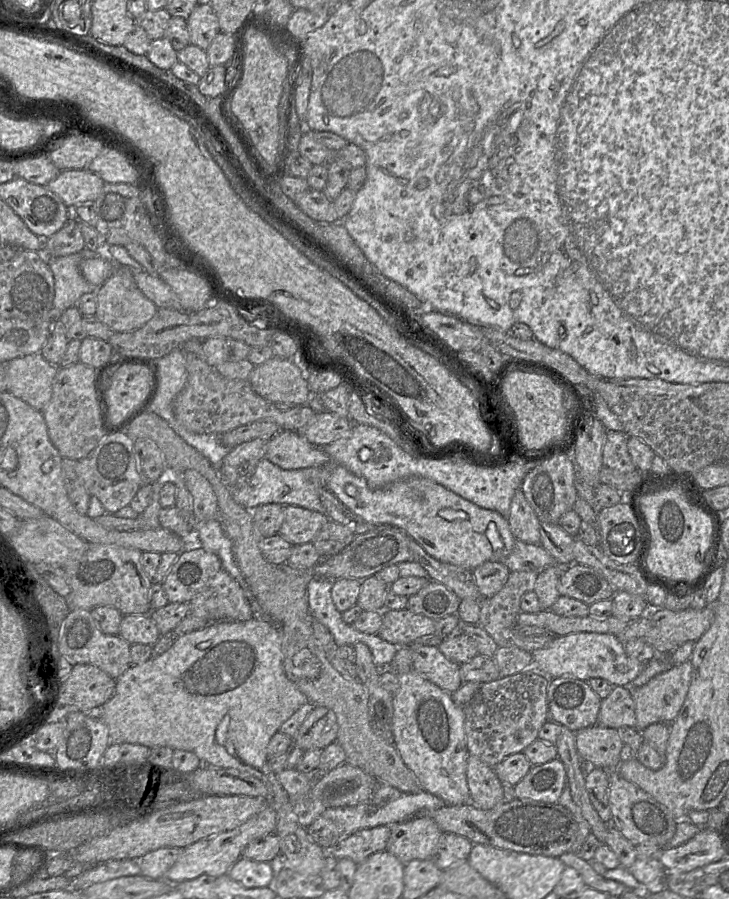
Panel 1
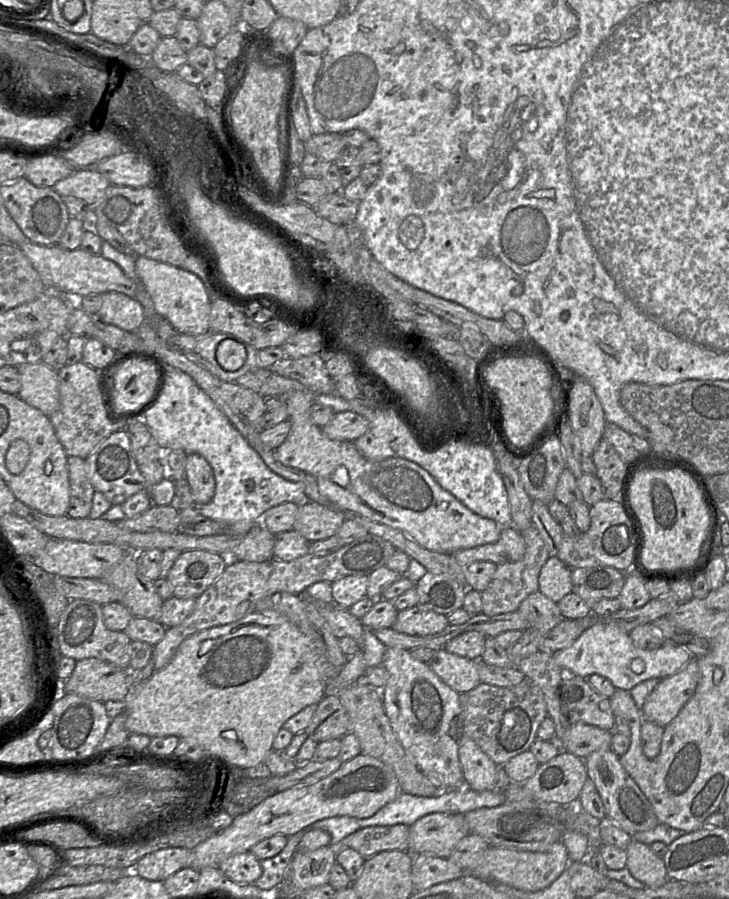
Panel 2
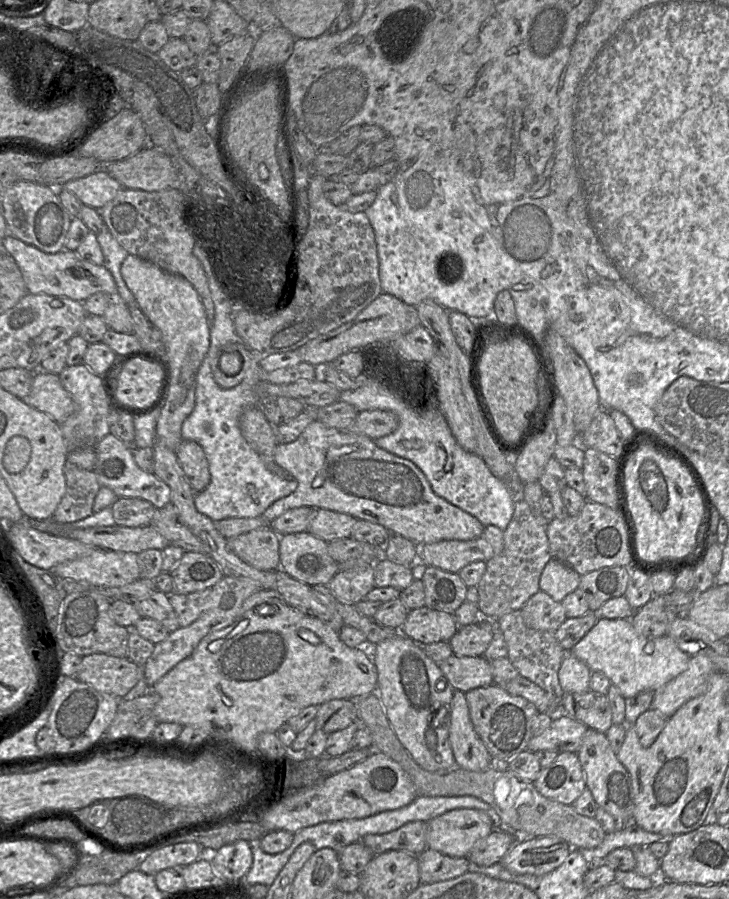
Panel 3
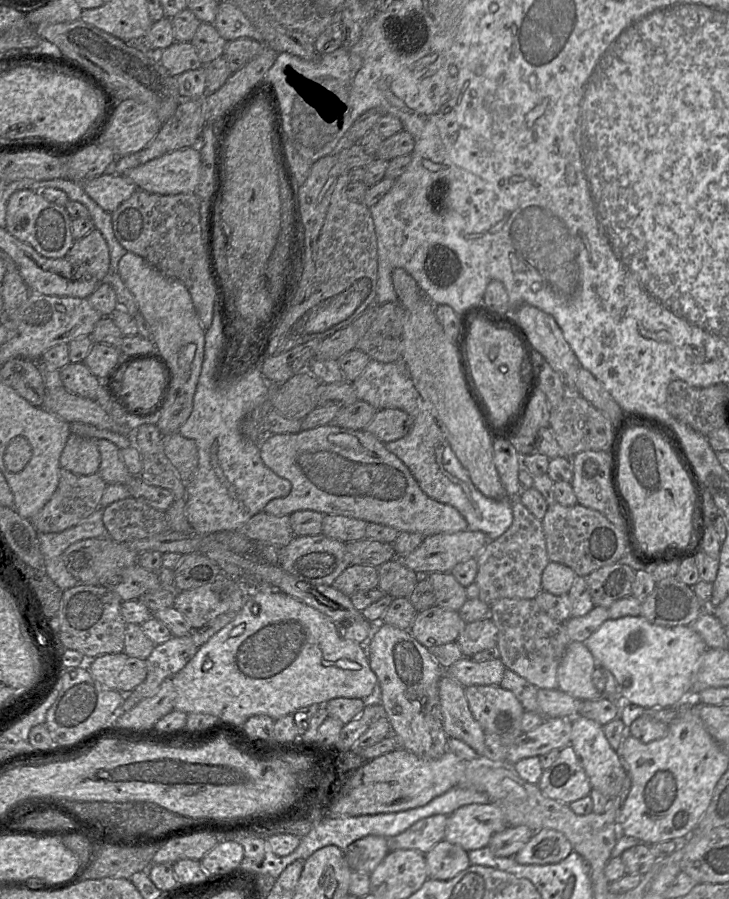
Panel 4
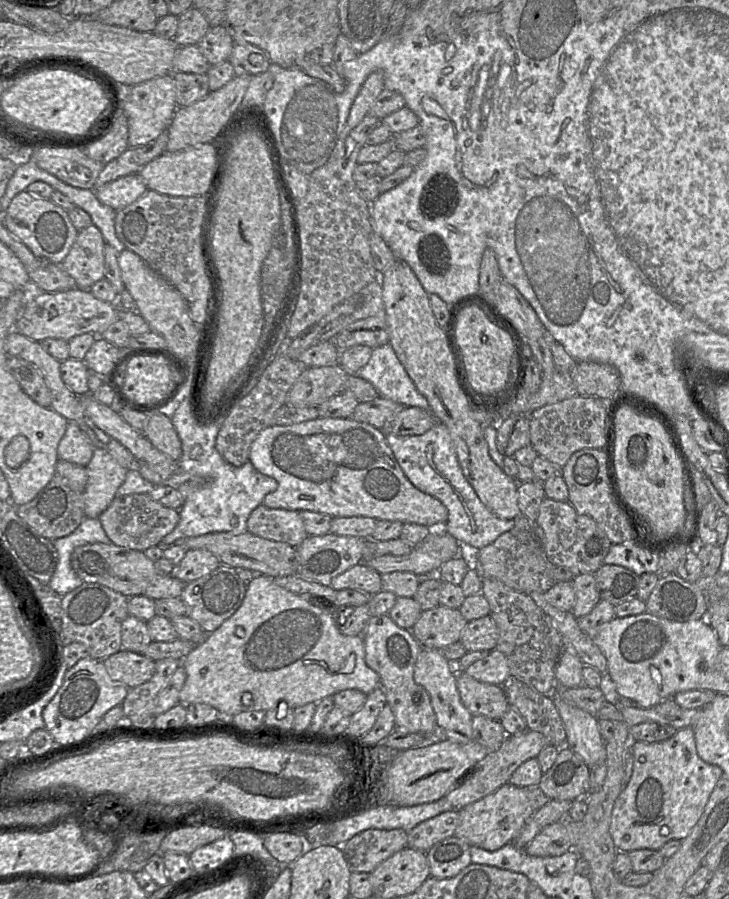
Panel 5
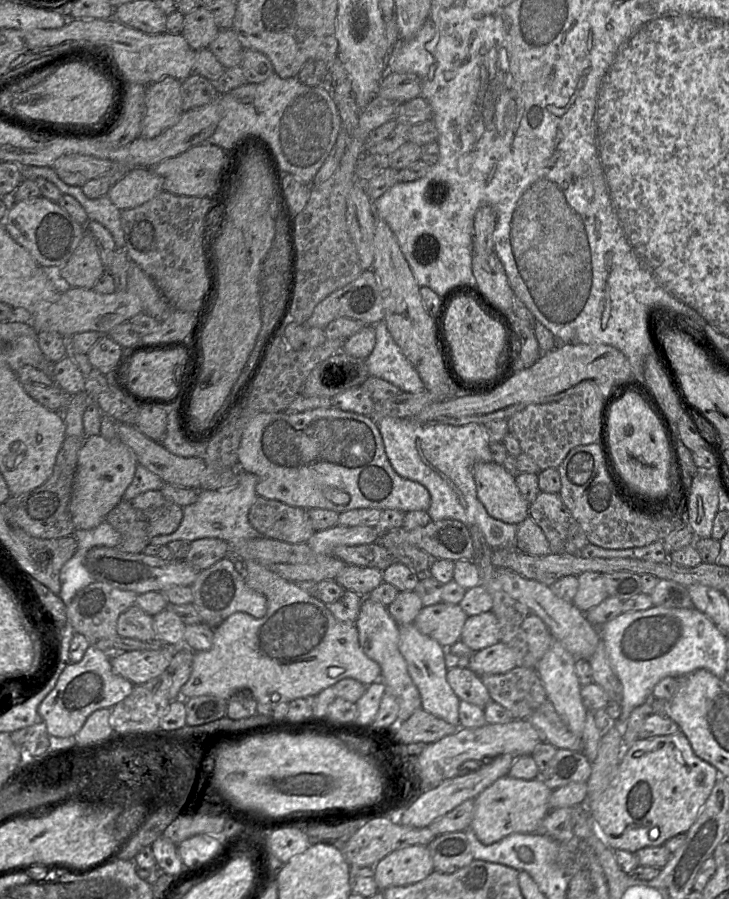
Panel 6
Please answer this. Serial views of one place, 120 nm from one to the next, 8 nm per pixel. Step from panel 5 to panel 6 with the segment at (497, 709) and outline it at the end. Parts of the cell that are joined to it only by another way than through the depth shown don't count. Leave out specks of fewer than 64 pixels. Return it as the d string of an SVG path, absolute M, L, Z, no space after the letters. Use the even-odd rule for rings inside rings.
M469 668L448 669L446 679L456 696L462 701L481 708L492 701L480 676Z

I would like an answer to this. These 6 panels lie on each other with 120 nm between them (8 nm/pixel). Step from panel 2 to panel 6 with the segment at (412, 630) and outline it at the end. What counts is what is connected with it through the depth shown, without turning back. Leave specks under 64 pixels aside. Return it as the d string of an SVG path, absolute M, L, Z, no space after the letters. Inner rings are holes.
M439 602L423 607L413 625L422 634L436 640L442 647L449 648L460 640L468 615L459 604Z

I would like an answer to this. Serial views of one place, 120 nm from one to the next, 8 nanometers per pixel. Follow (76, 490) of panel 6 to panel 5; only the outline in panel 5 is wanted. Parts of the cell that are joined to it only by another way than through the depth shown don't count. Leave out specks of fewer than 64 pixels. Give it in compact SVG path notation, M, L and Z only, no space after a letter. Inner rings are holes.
M106 447L94 449L86 470L85 517L99 518L116 498L116 492L124 482L128 469L122 467Z

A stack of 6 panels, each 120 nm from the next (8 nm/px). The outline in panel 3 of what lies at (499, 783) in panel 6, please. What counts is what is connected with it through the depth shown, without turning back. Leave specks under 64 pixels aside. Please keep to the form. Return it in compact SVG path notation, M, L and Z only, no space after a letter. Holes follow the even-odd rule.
M454 809L427 822L427 848L452 857L467 857L476 842L495 829L495 817L484 810Z

